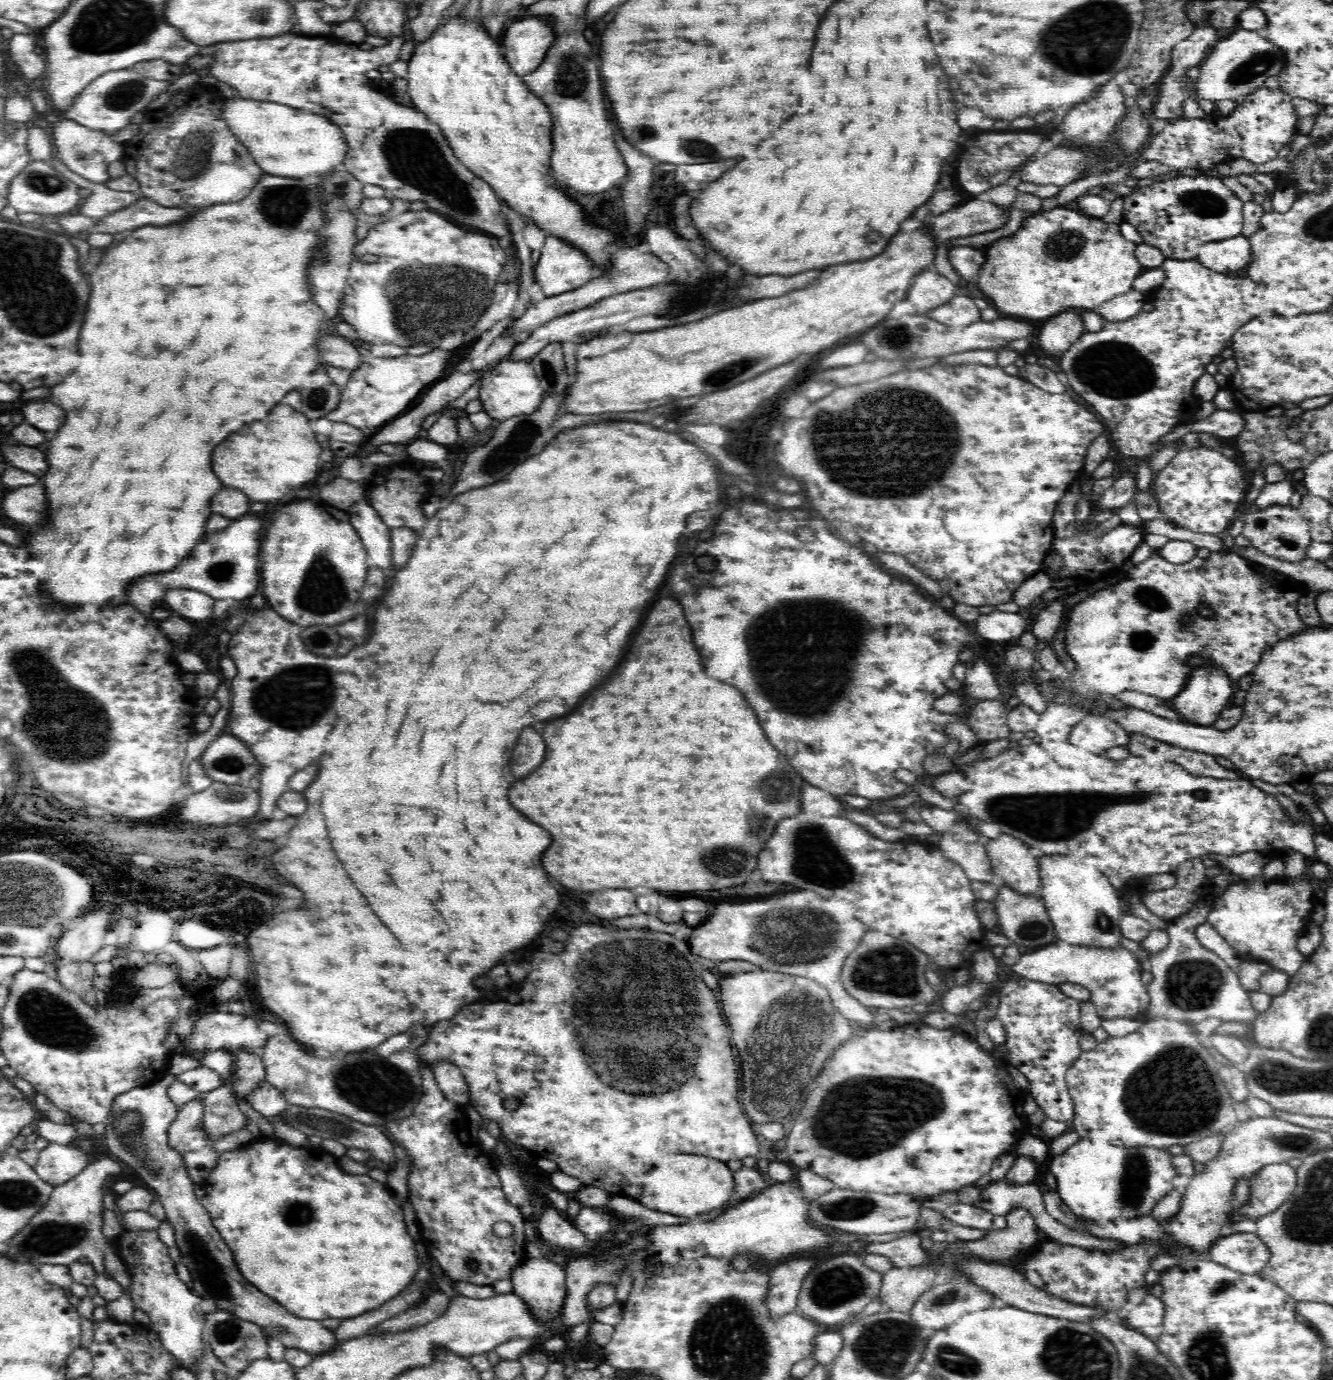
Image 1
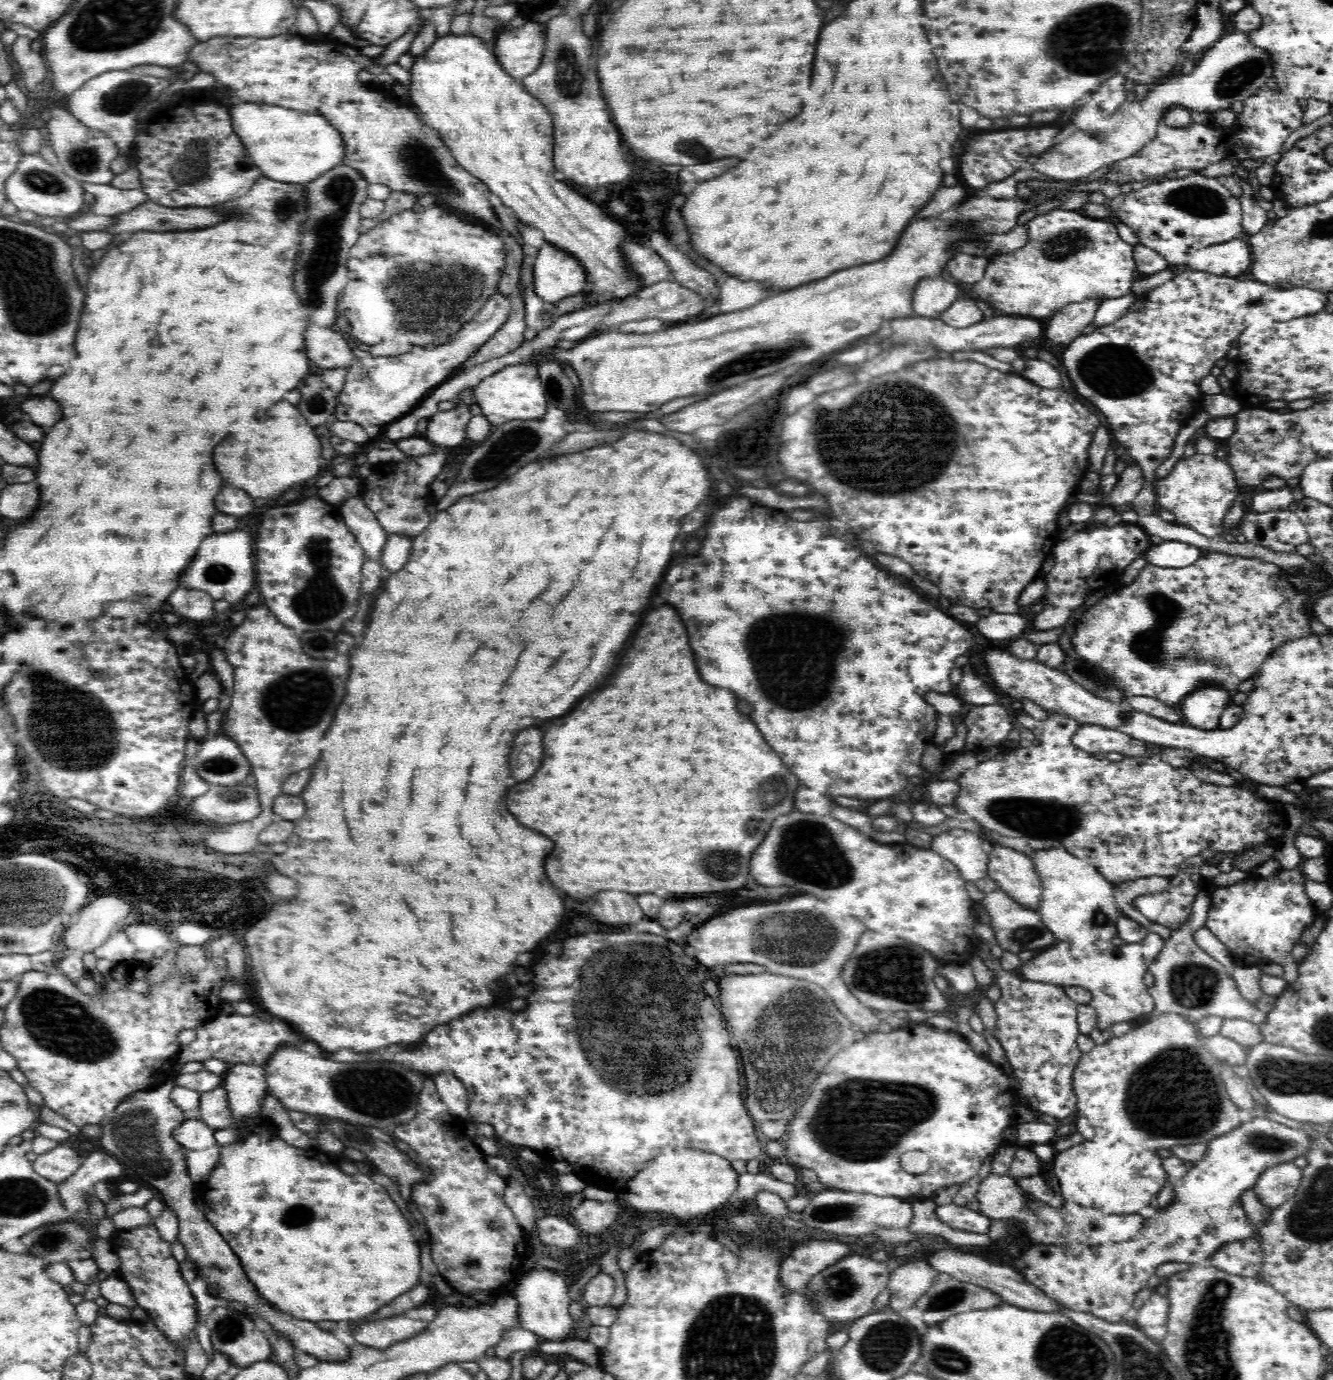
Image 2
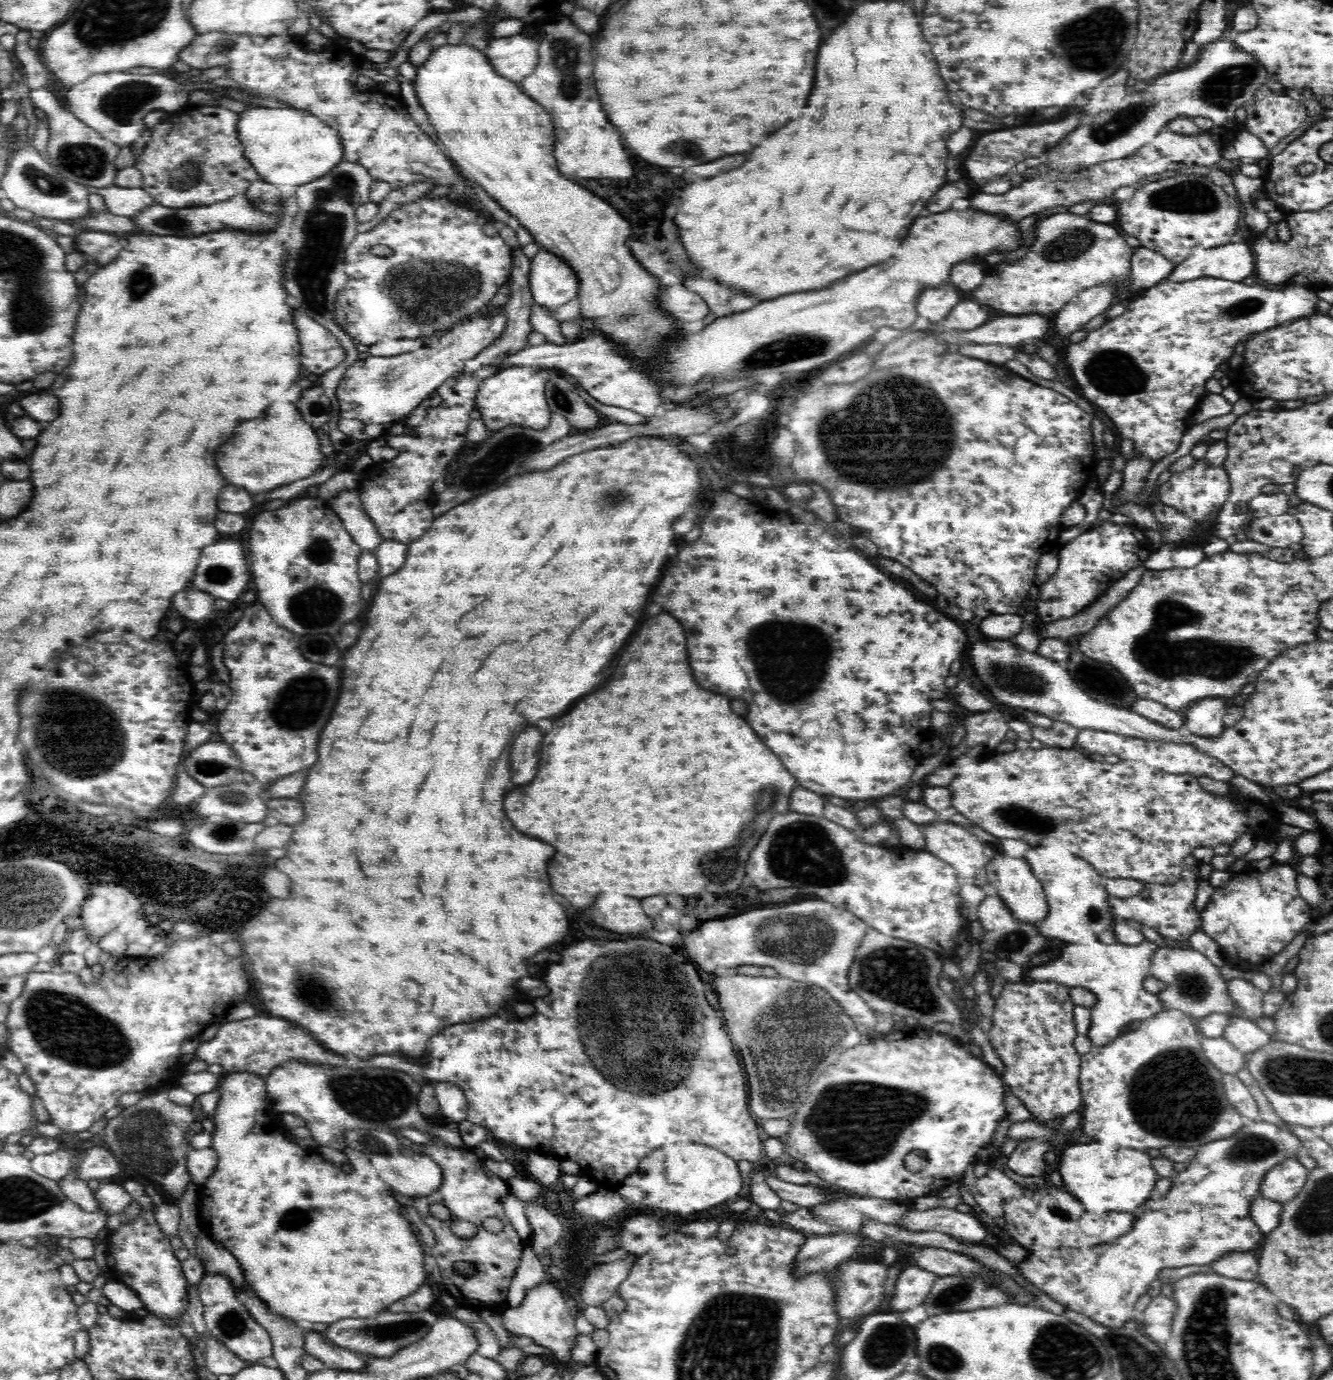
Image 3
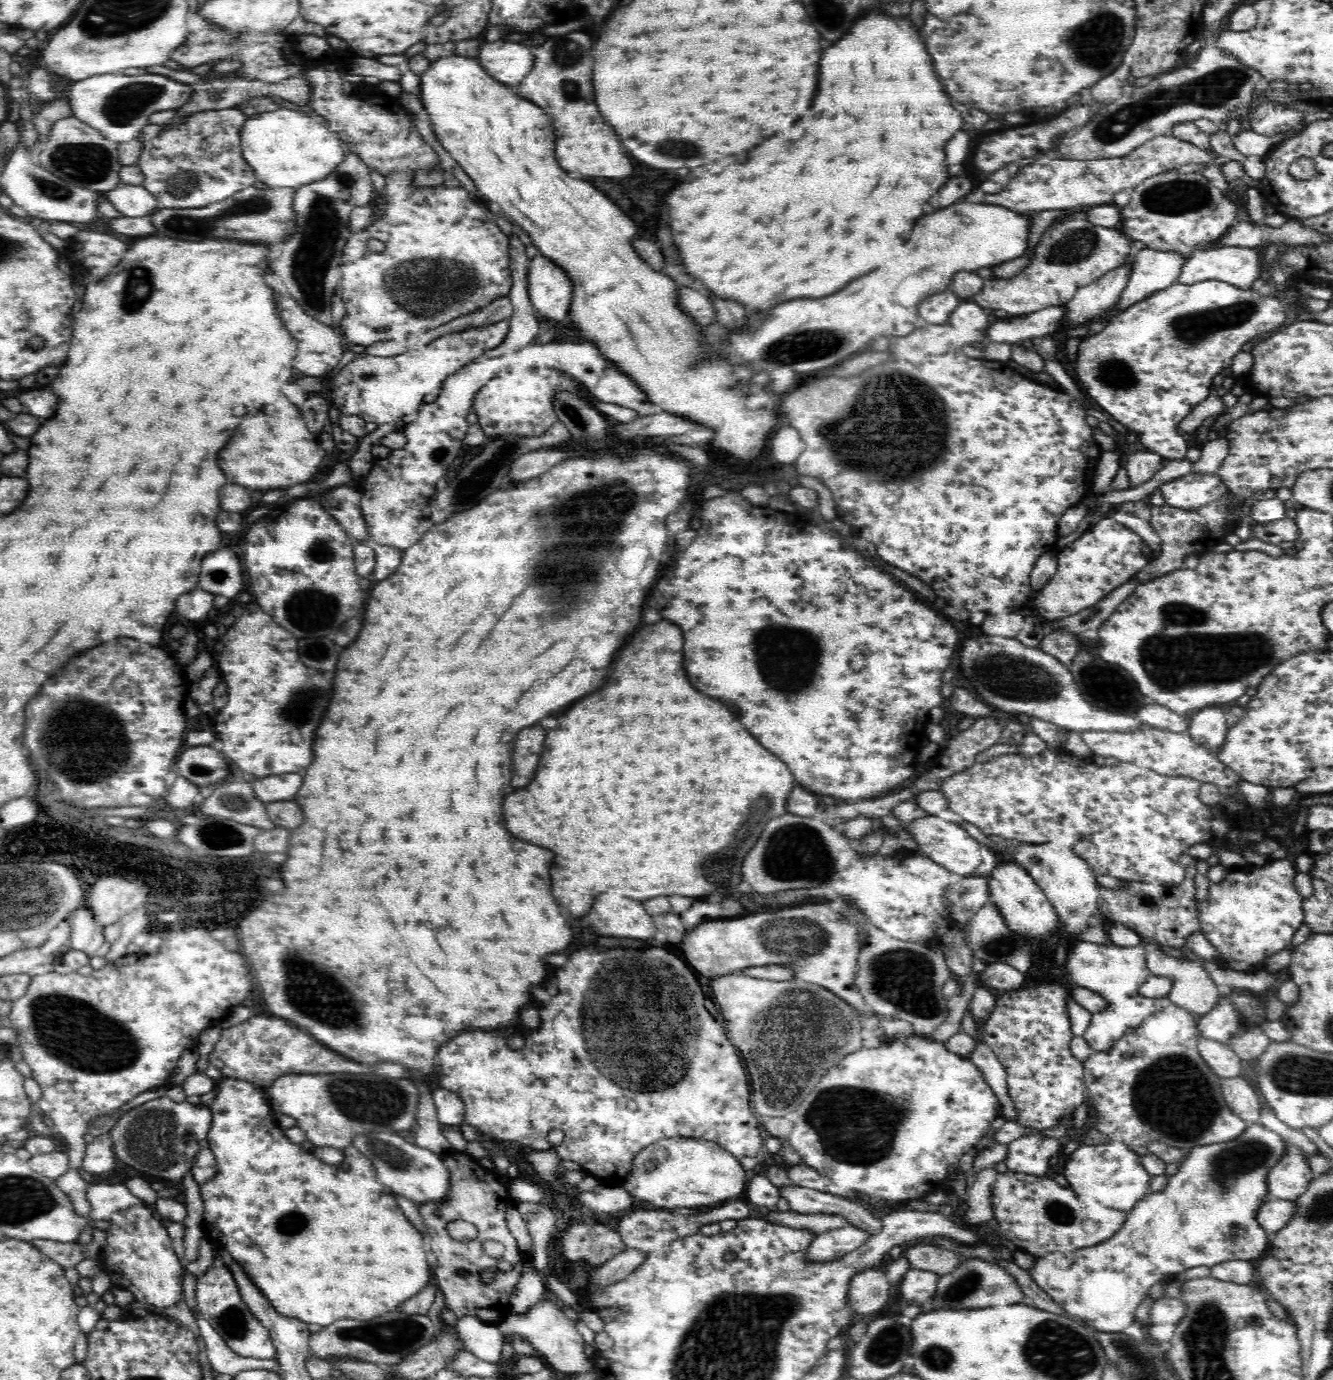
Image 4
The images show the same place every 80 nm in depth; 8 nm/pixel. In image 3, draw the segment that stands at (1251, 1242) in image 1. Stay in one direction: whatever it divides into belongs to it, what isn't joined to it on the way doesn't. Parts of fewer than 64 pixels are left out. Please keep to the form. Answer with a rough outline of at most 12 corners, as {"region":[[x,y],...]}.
{"region":[[1256,1250],[1229,1252],[1211,1262],[1222,1276],[1257,1280]]}

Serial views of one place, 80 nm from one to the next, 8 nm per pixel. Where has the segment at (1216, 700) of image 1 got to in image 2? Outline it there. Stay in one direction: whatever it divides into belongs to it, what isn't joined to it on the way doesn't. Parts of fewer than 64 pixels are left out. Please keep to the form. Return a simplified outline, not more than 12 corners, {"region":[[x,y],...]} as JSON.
{"region":[[1202,685],[1178,704],[1182,722],[1220,729],[1230,700],[1222,685]]}

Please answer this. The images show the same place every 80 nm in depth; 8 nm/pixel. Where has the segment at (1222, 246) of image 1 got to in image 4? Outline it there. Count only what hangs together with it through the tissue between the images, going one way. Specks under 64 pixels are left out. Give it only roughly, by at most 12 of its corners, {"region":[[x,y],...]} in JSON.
{"region":[[1260,248],[1194,251],[1177,282],[1219,280],[1250,289],[1261,278]]}

